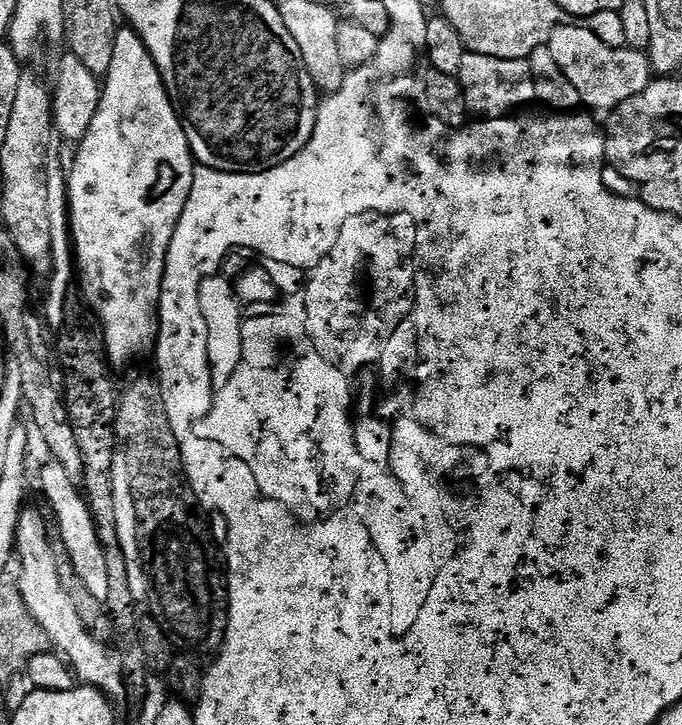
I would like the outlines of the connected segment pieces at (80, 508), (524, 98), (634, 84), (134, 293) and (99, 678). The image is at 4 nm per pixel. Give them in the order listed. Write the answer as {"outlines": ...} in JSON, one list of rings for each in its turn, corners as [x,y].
{"outlines":[[[[48,462],[48,465],[40,472],[40,488],[44,491],[53,514],[56,515],[56,524],[60,527],[58,540],[66,546],[74,570],[78,570],[82,582],[86,582],[86,590],[90,590],[94,598],[105,601],[107,598],[106,558],[99,544],[99,536],[96,533],[96,524],[92,520],[91,510],[88,508],[77,481],[70,479],[60,464]]],[[[465,51],[459,74],[460,88],[464,92],[464,102],[469,113],[477,112],[477,117],[497,120],[499,116],[524,110],[528,103],[536,100],[534,74],[527,60],[510,58],[490,58],[486,54]]],[[[557,23],[553,27],[546,47],[550,50],[550,54],[554,54],[554,62],[558,62],[558,66],[562,66],[562,74],[566,74],[566,78],[570,78],[570,82],[574,82],[574,87],[578,89],[580,95],[580,103],[589,113],[611,114],[618,106],[622,106],[622,102],[634,98],[634,94],[642,94],[642,90],[646,90],[646,86],[652,83],[654,79],[652,62],[643,51],[636,51],[627,46],[622,48],[606,46],[606,42],[602,42],[602,38],[595,36],[587,26],[580,25],[579,28],[576,25],[579,23],[568,23],[572,24],[559,25]]],[[[124,26],[116,33],[114,42],[114,62],[110,62],[108,75],[103,77],[102,91],[100,93],[100,105],[98,114],[94,114],[94,122],[90,122],[90,130],[78,141],[76,157],[72,160],[72,170],[67,173],[68,190],[68,220],[70,221],[70,241],[74,249],[74,264],[78,269],[78,288],[82,293],[82,299],[100,322],[104,333],[104,346],[108,353],[109,365],[128,364],[135,356],[143,352],[151,353],[156,346],[158,335],[158,309],[160,306],[160,290],[164,281],[164,267],[166,266],[166,254],[170,242],[174,238],[174,230],[178,226],[178,218],[182,218],[182,210],[186,206],[186,198],[190,198],[190,186],[194,182],[194,170],[197,165],[186,134],[180,125],[178,114],[170,102],[168,92],[164,89],[164,83],[160,77],[158,66],[153,62],[152,56],[146,50],[142,38],[134,29]]],[[[31,506],[25,507],[18,518],[15,549],[20,569],[20,593],[22,594],[22,598],[30,610],[30,614],[36,619],[38,626],[44,631],[44,635],[48,637],[49,645],[63,657],[68,667],[72,669],[75,679],[81,685],[95,688],[108,698],[113,698],[112,696],[123,697],[123,682],[113,657],[111,655],[108,657],[104,653],[105,645],[93,638],[92,634],[86,630],[86,626],[82,626],[82,621],[78,619],[78,614],[74,610],[74,605],[70,603],[70,598],[67,596],[66,590],[62,590],[62,582],[58,582],[58,566],[54,562],[52,546],[53,541],[51,539],[48,540],[48,526],[44,522],[43,514],[35,512]]]]}

